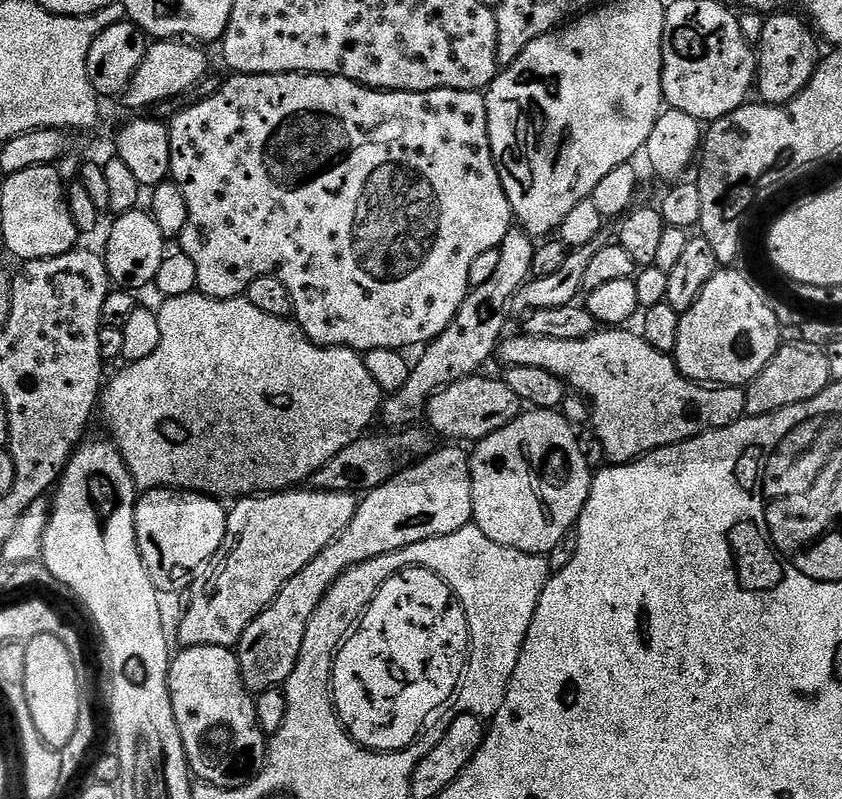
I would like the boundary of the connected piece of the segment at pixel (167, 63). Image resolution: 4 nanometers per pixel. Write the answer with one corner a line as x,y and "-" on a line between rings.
183,39
149,43
146,58
142,58
142,66
138,66
134,78
130,78
130,86
122,93
125,106
152,108
163,100
176,100
186,95
191,88
199,89
209,75
208,56
200,48
203,47
199,43
185,42

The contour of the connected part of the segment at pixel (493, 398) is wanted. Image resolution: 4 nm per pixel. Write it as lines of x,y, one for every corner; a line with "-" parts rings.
484,375
467,376
436,393
428,404
426,424
437,437
445,436
448,442
479,442
494,434
494,430
510,426
510,422
520,415
522,401
518,394
502,378
496,377
495,380
492,376

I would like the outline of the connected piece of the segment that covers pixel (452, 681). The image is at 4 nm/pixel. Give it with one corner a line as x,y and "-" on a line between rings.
425,568
402,570
398,574
394,574
394,578
390,578
390,582
386,582
382,586
382,590
378,590
374,602
370,602
370,606
360,620
356,631
344,641
343,646
338,650
338,658
340,664
336,664
336,696
339,700
340,722
345,732
349,736
360,736
360,740
364,740
364,744
372,744
372,748
400,748
400,744
408,744
408,740
412,740
412,736
416,736
416,728
426,727
429,721
435,717
432,715
447,700
449,703
460,687
464,666
468,662
468,623
466,622
464,607
456,600
450,586
430,570

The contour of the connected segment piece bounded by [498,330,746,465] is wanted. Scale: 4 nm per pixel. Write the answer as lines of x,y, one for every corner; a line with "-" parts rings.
597,330
586,338
534,338
509,335
498,349
498,360
508,368
533,367
546,370
564,381
569,389
577,388
592,403
590,420
596,427
596,436
613,465
631,464
649,452
701,436
703,432
718,430
745,419
746,391
740,386
709,386
687,380
680,373
675,359
669,353
654,350
643,335
628,330

